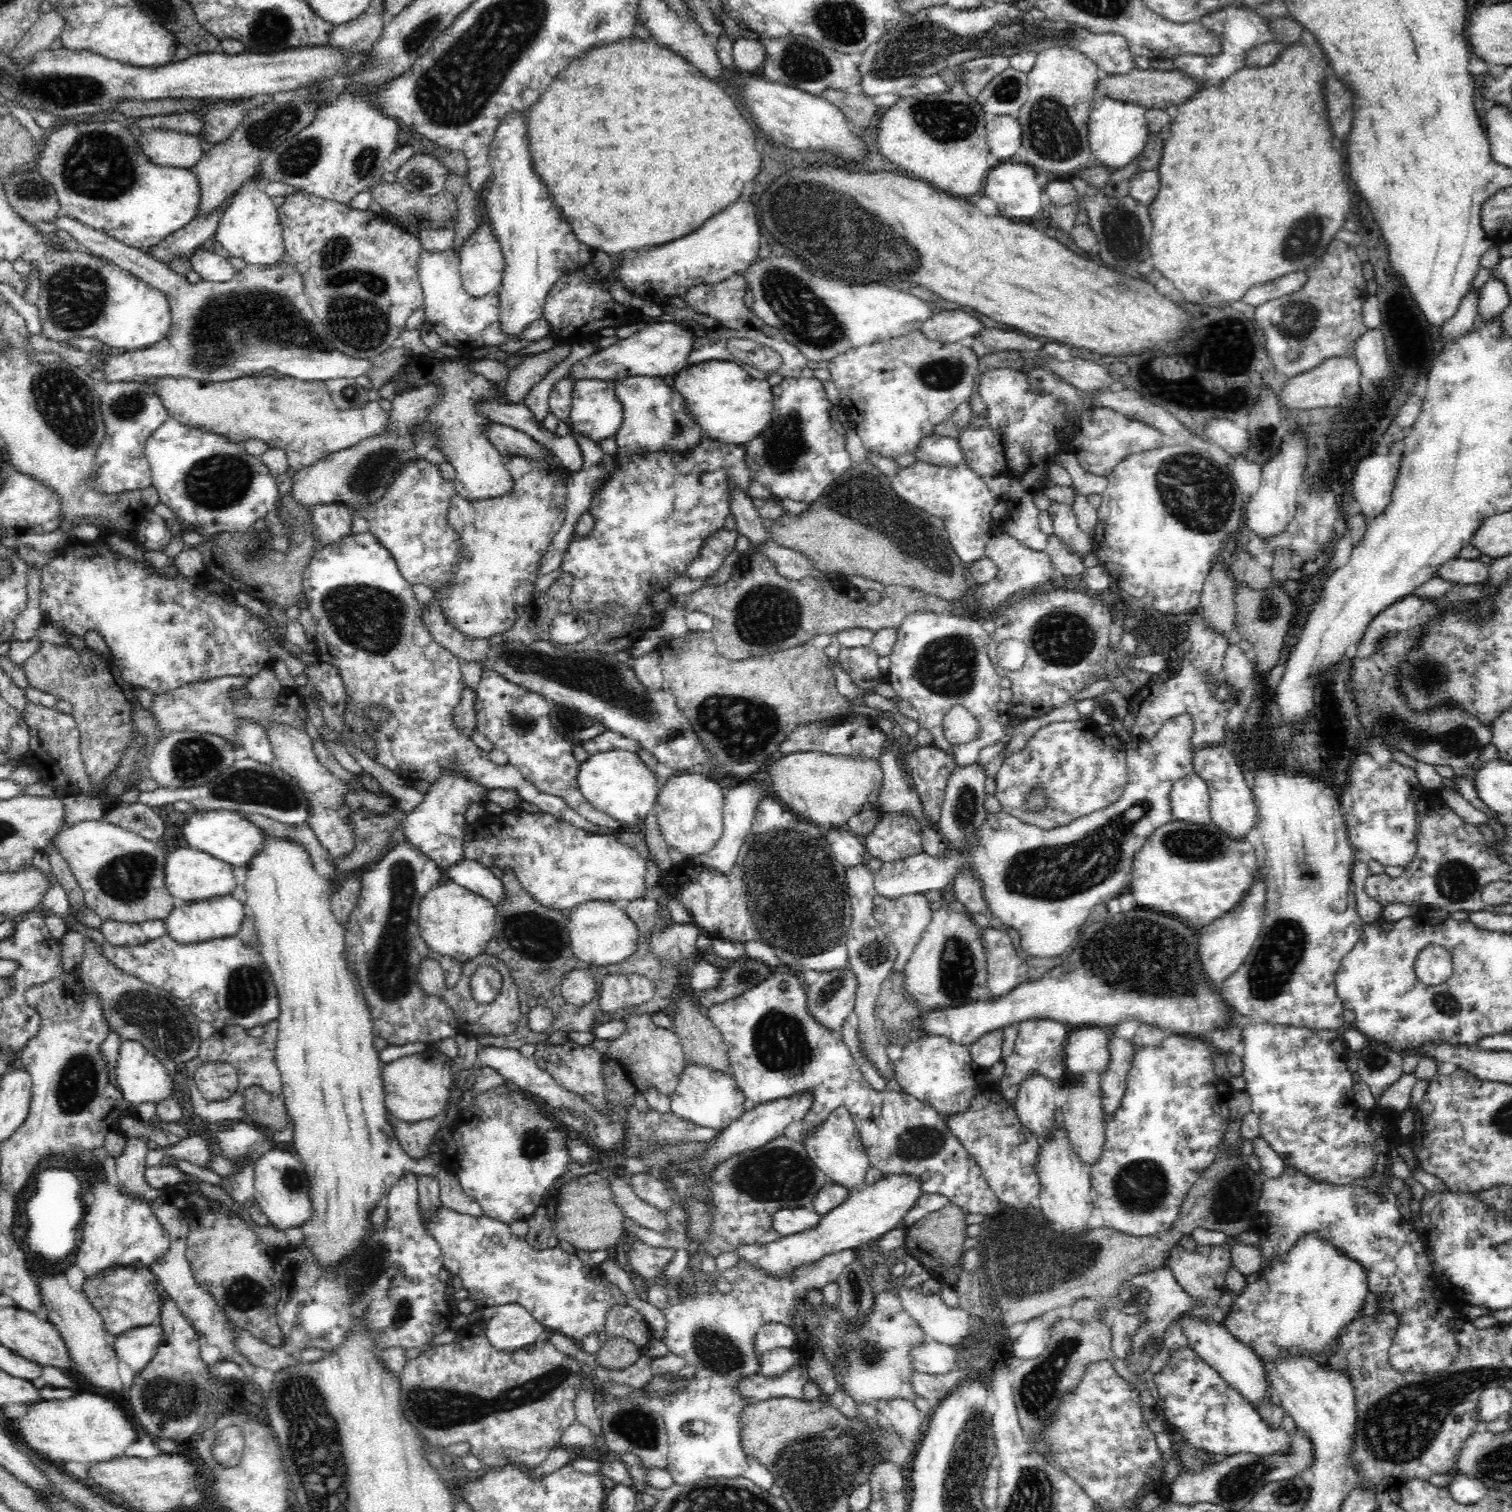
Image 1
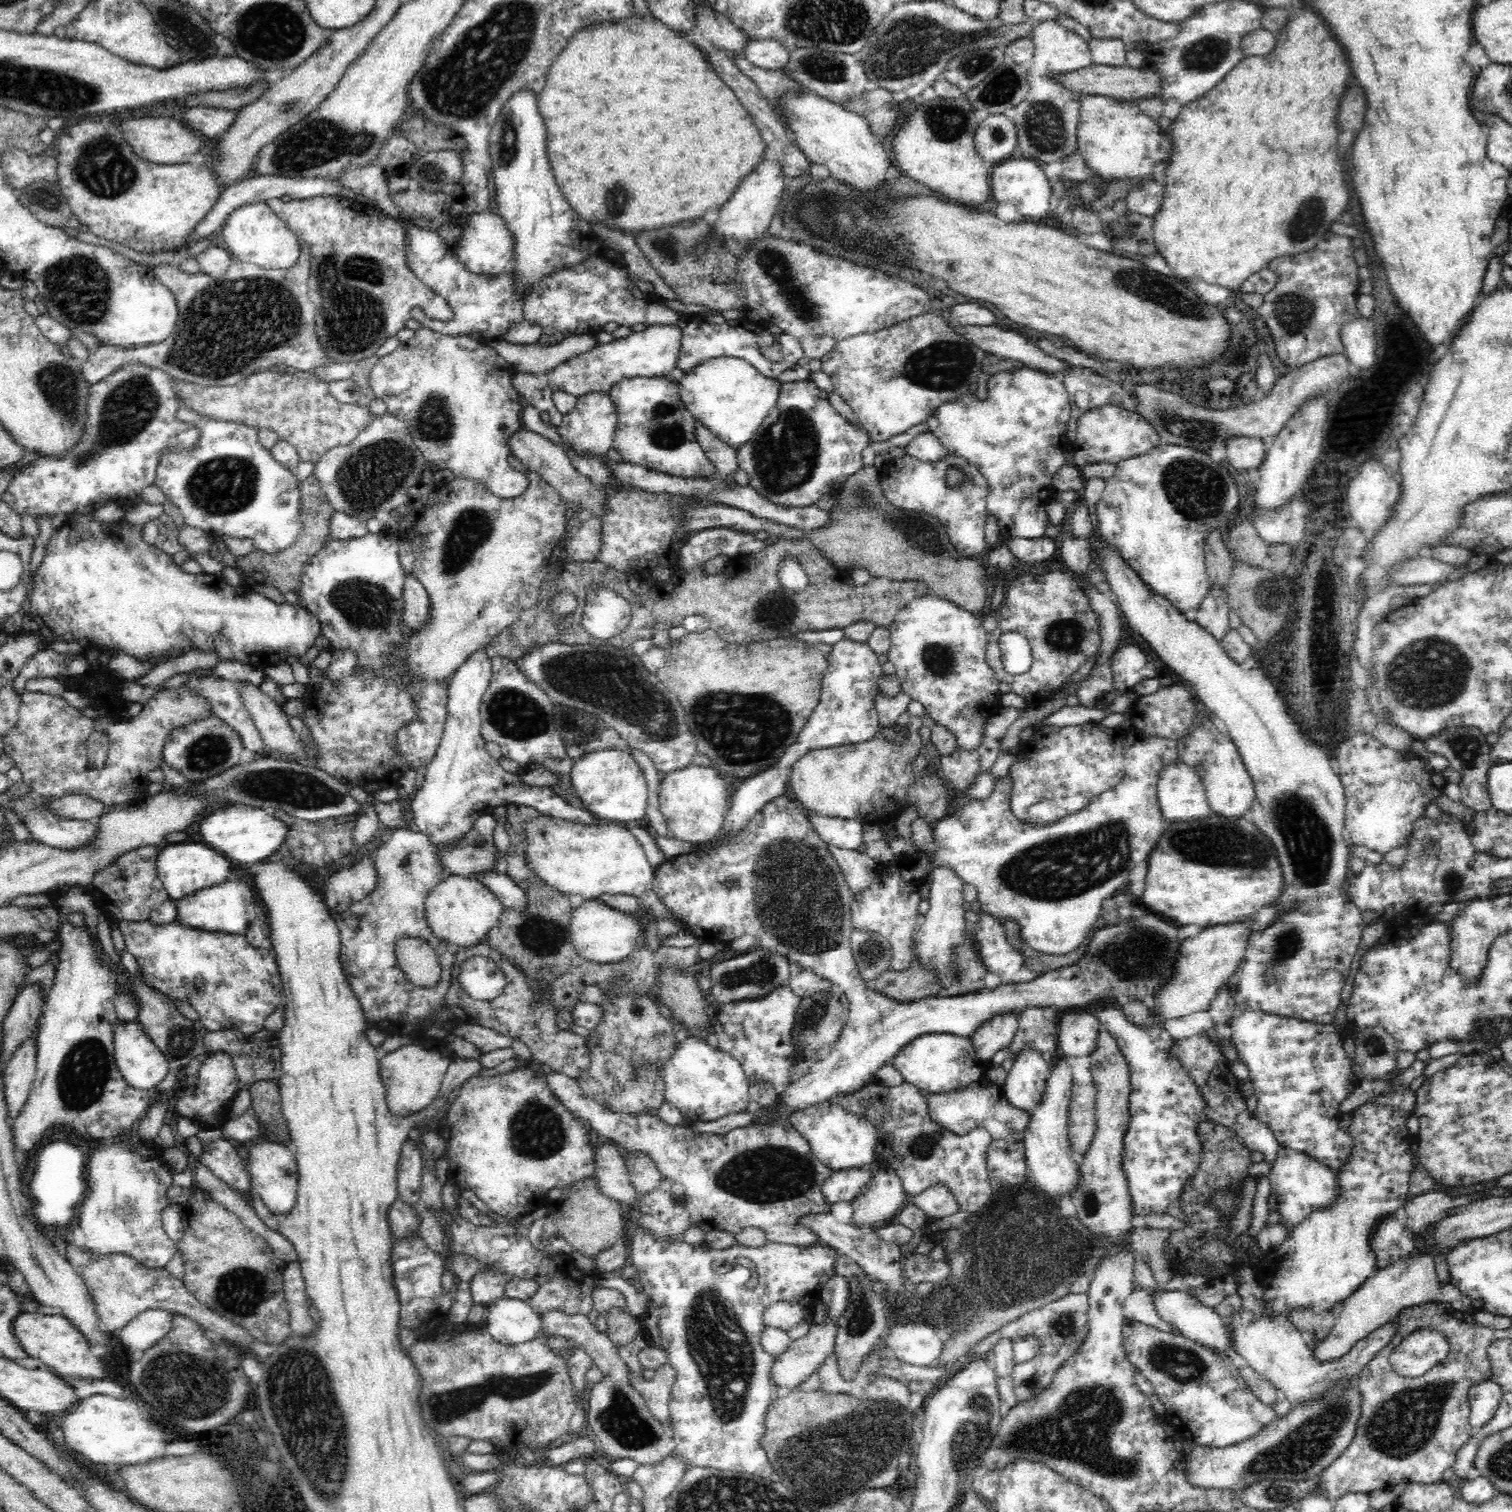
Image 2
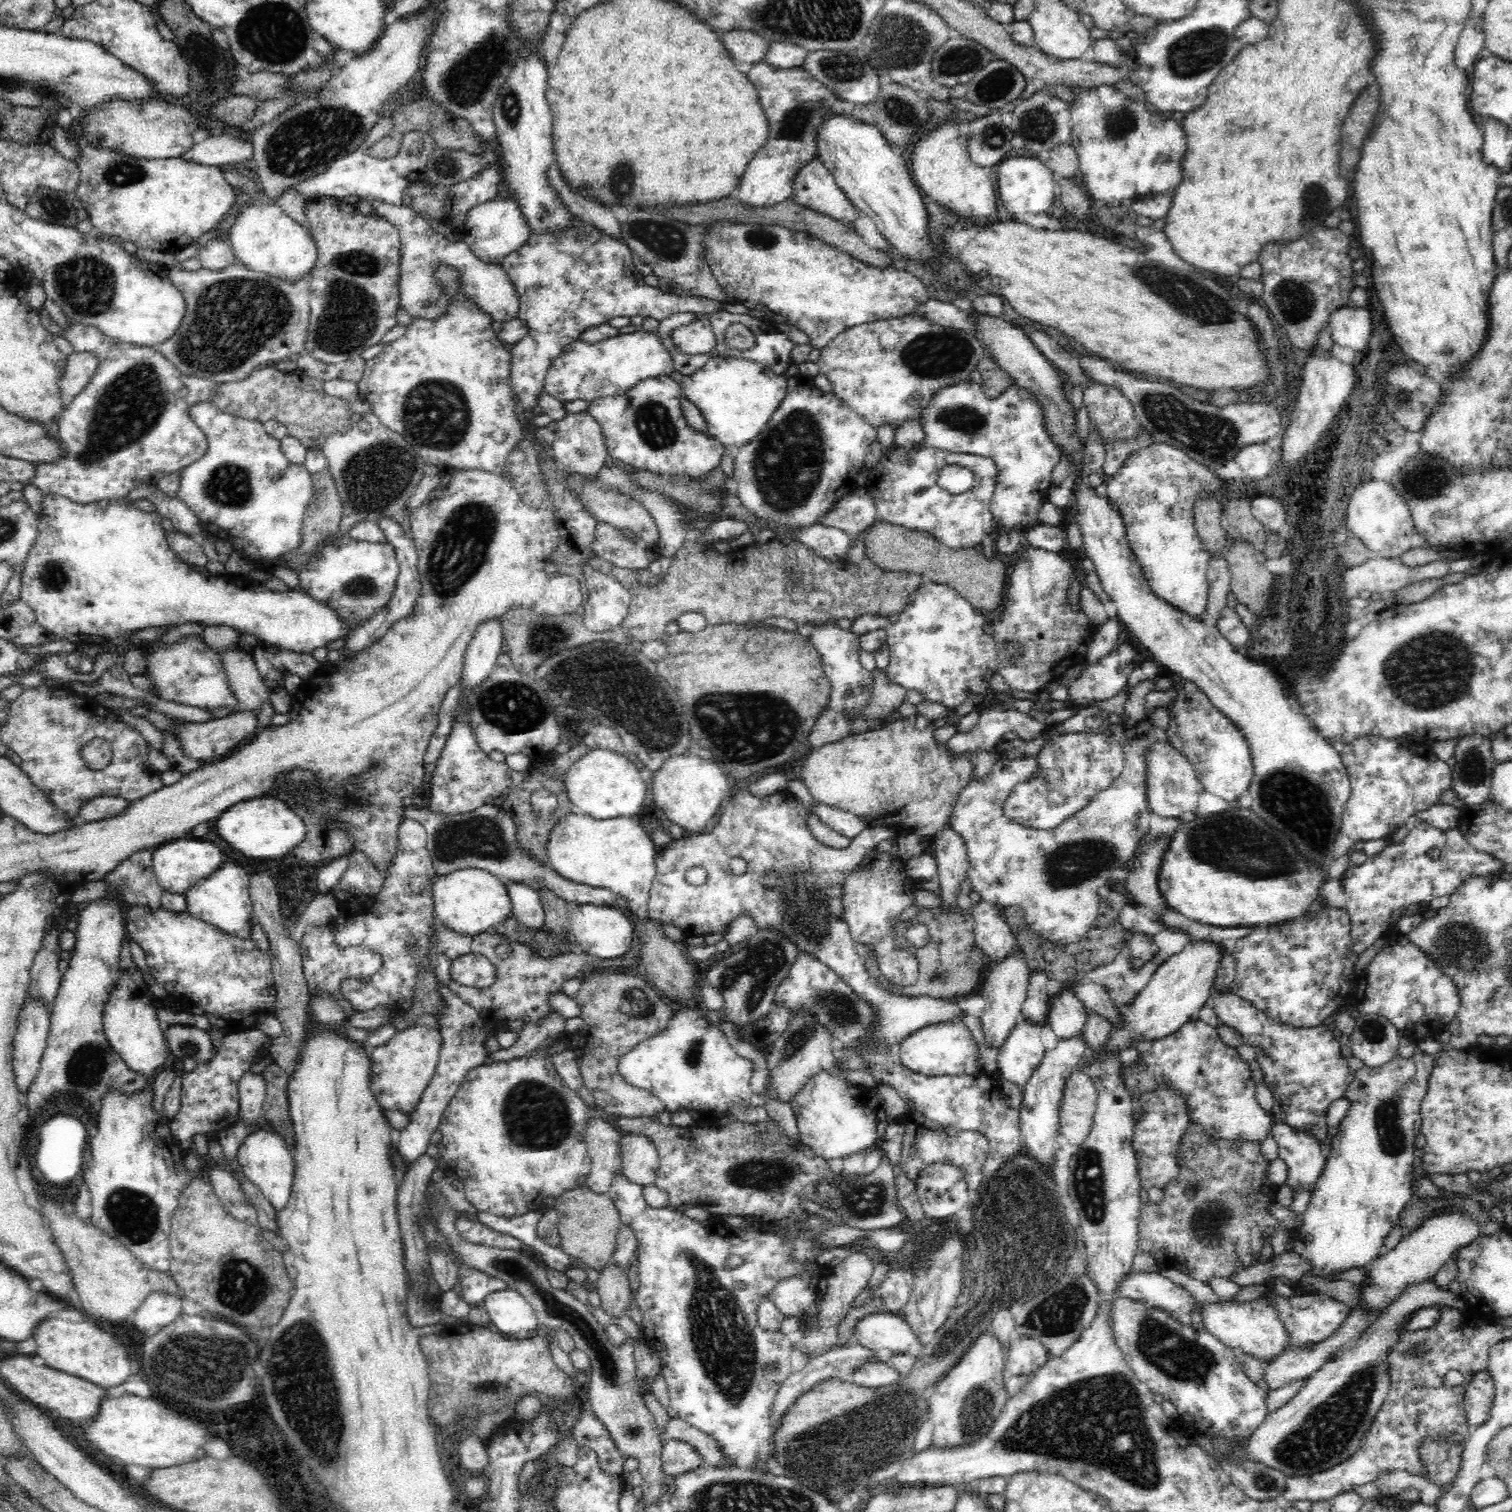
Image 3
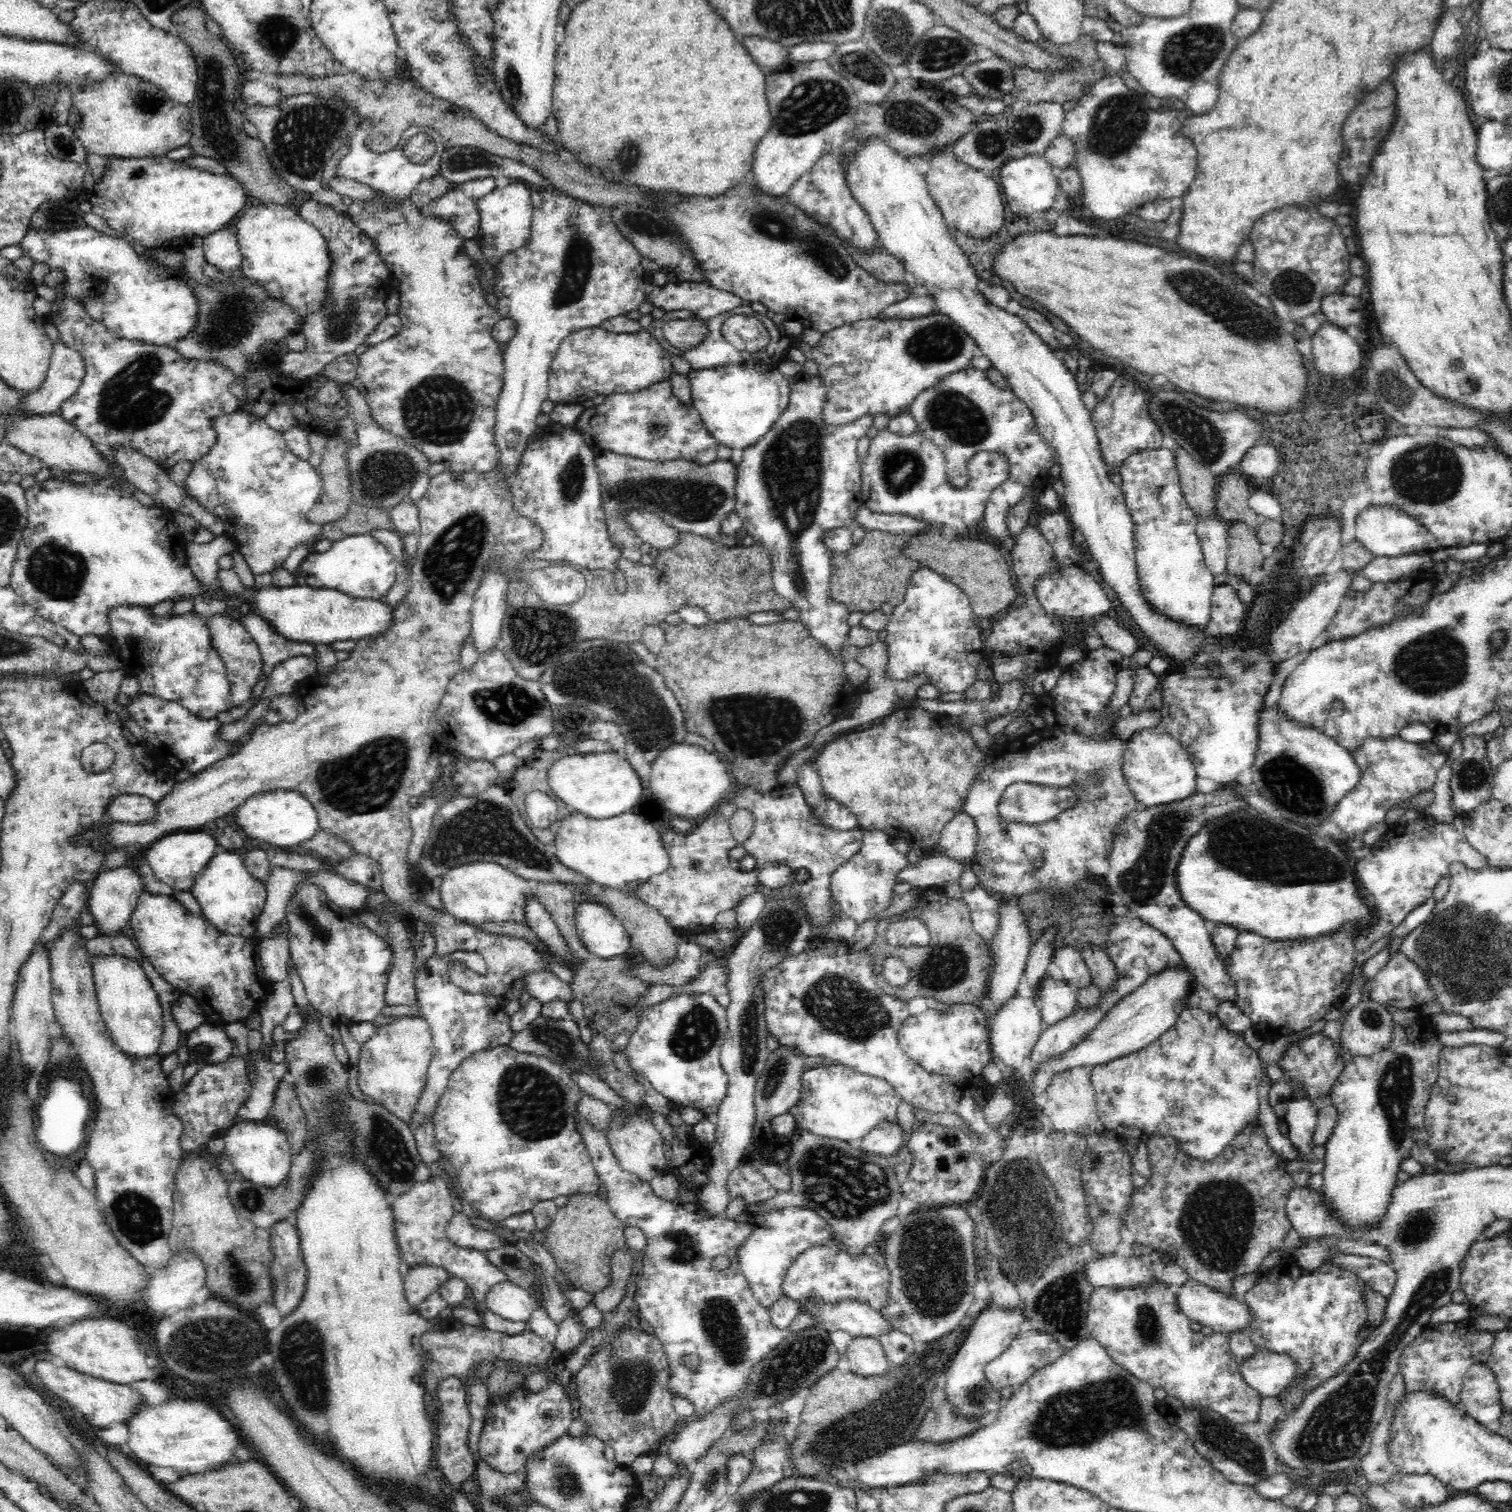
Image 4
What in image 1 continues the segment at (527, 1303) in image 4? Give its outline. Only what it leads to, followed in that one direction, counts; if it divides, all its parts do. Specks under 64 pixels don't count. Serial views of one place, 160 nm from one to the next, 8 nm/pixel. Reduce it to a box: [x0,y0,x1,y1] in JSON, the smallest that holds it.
[485,1303,546,1351]

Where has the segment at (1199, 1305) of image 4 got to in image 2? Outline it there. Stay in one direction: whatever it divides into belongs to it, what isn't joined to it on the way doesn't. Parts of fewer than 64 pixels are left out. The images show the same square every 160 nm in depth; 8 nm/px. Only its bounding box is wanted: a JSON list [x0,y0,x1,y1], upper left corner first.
[1227,1265,1401,1405]

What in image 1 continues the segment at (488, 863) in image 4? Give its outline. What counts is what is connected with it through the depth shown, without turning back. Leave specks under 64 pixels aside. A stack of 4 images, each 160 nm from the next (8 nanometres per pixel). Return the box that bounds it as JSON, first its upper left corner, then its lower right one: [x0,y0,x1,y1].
[419,879,497,962]

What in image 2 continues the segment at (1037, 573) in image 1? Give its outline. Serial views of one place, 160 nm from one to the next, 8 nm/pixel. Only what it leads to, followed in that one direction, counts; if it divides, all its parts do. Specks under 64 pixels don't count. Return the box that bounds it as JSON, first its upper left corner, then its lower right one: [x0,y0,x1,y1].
[1003,534,1056,566]

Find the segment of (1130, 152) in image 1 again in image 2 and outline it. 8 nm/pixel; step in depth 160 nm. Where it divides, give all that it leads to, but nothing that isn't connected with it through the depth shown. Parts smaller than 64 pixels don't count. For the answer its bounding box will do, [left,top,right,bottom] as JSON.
[1077,94,1171,182]

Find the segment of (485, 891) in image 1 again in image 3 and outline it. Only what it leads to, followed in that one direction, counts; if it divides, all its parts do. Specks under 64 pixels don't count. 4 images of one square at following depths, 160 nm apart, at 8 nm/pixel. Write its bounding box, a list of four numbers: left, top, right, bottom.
[506,881,545,931]

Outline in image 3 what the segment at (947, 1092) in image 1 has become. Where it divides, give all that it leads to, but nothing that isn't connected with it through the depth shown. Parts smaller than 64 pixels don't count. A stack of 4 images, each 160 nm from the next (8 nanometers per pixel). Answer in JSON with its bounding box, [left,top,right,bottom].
[900,1019,982,1077]

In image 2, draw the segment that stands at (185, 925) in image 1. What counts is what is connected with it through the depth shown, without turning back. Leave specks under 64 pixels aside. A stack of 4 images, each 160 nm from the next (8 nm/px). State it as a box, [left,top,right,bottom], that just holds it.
[176,874,255,935]

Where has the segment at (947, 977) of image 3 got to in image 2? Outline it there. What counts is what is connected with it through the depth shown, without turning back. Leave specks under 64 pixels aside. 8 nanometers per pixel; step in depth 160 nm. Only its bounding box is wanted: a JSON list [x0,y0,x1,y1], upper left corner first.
[871,940,943,1002]

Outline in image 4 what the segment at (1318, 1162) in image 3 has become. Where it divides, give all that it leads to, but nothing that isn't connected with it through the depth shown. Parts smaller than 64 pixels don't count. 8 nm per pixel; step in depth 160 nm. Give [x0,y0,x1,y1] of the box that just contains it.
[1273,1095,1318,1159]

